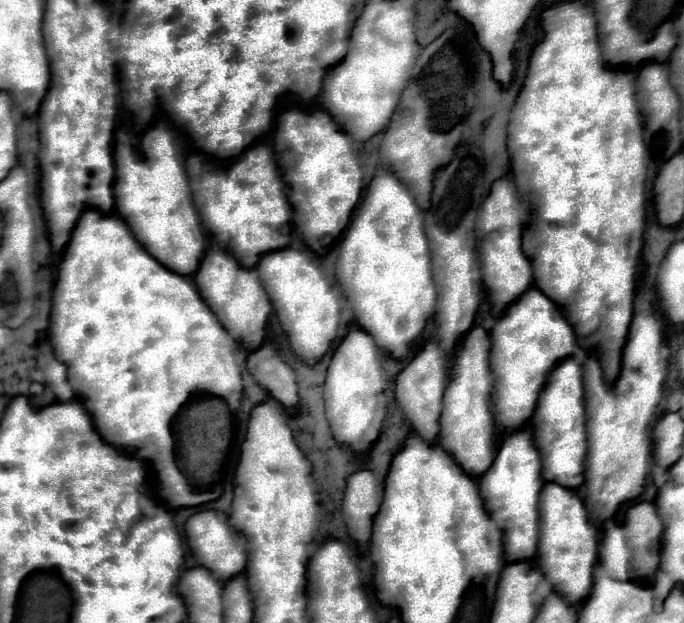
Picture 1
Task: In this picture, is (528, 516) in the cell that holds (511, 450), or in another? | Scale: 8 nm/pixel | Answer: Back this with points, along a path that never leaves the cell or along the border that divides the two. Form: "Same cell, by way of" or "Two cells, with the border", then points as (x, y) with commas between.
Same cell, by way of (504, 458), (505, 482)

